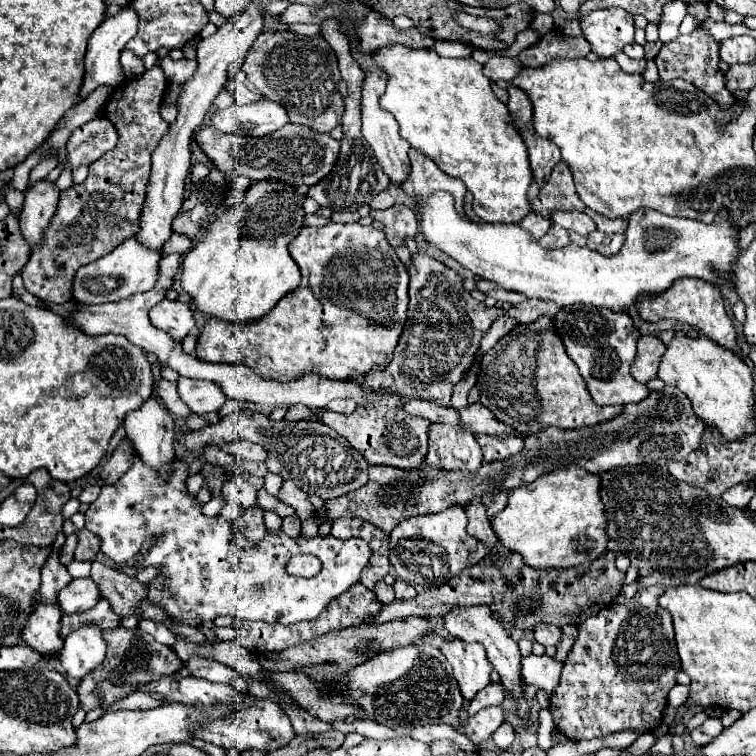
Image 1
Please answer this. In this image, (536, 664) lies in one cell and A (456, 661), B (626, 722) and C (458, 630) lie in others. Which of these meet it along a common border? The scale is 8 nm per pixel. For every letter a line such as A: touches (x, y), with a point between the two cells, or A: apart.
A: apart
B: touches (559, 679)
C: touches (520, 672)

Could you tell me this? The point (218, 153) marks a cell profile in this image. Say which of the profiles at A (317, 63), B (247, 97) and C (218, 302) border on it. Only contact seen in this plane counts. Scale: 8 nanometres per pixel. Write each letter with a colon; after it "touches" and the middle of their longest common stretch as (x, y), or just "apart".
A: touches (310, 127)
B: apart
C: touches (281, 182)

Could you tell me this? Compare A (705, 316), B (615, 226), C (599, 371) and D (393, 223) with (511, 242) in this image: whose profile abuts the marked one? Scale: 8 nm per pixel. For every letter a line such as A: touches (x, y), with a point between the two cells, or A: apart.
A: touches (671, 285)
B: touches (627, 225)
C: touches (596, 306)
D: touches (418, 223)

